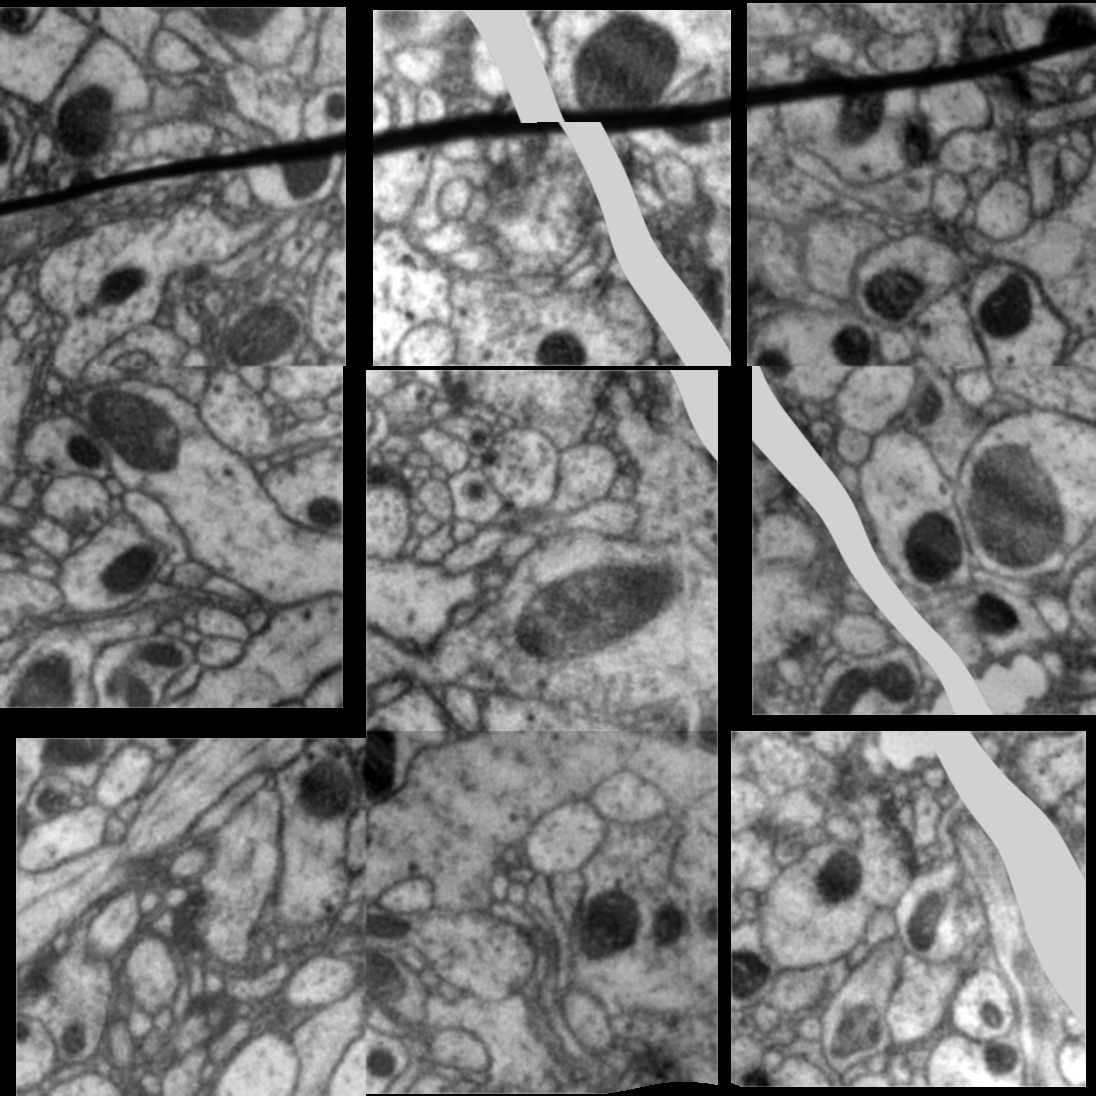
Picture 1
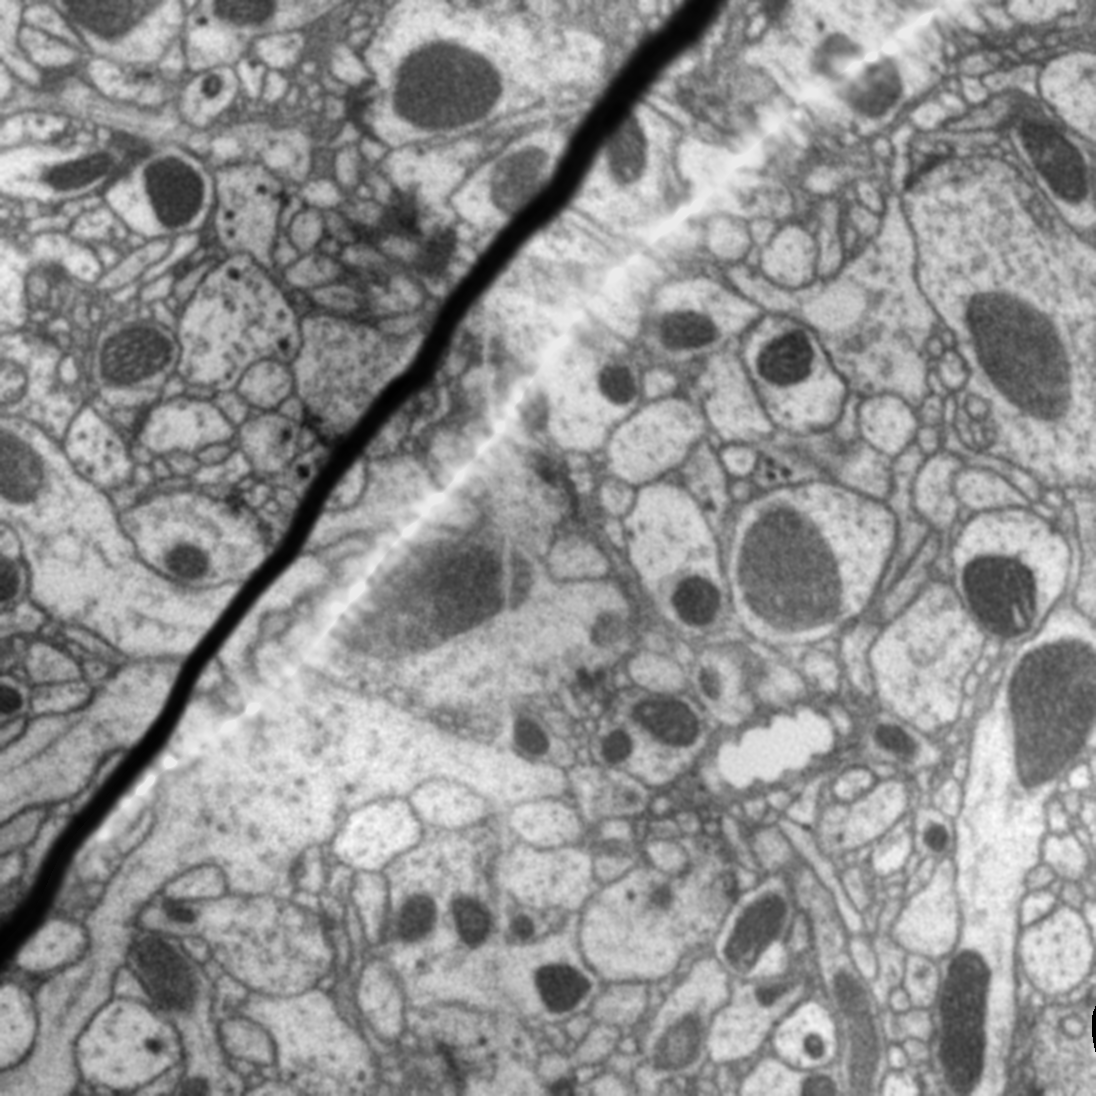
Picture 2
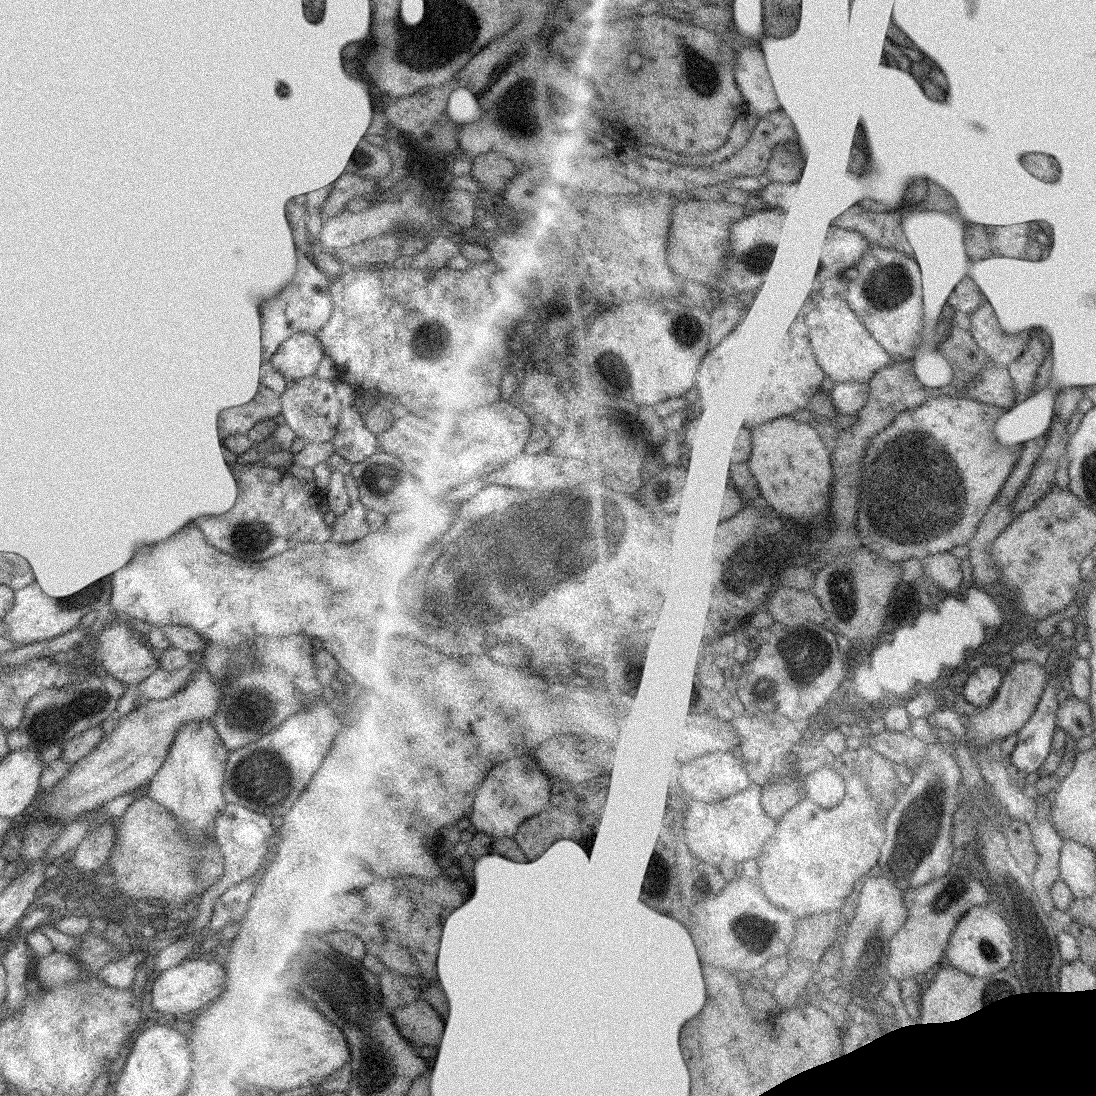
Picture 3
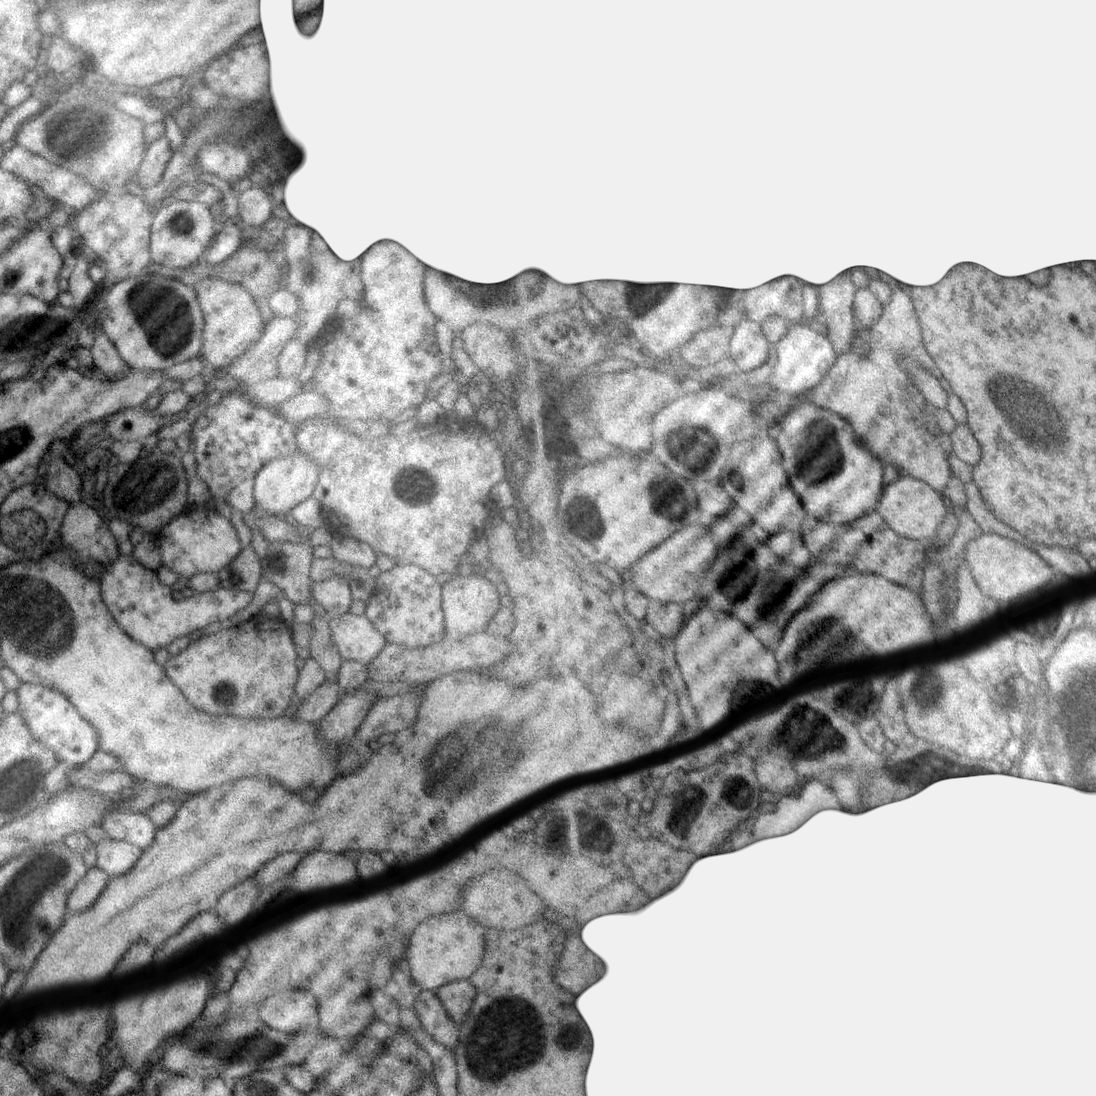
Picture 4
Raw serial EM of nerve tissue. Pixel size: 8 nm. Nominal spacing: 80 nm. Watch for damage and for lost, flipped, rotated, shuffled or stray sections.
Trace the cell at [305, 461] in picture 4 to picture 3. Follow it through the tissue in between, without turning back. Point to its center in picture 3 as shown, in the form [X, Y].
[297, 357]

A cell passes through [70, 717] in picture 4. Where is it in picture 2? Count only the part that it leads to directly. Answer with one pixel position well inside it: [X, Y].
[0, 537]

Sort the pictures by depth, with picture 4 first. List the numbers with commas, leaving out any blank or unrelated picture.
4, 1, 2, 3

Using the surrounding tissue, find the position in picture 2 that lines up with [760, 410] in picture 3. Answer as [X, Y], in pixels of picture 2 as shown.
[644, 465]

